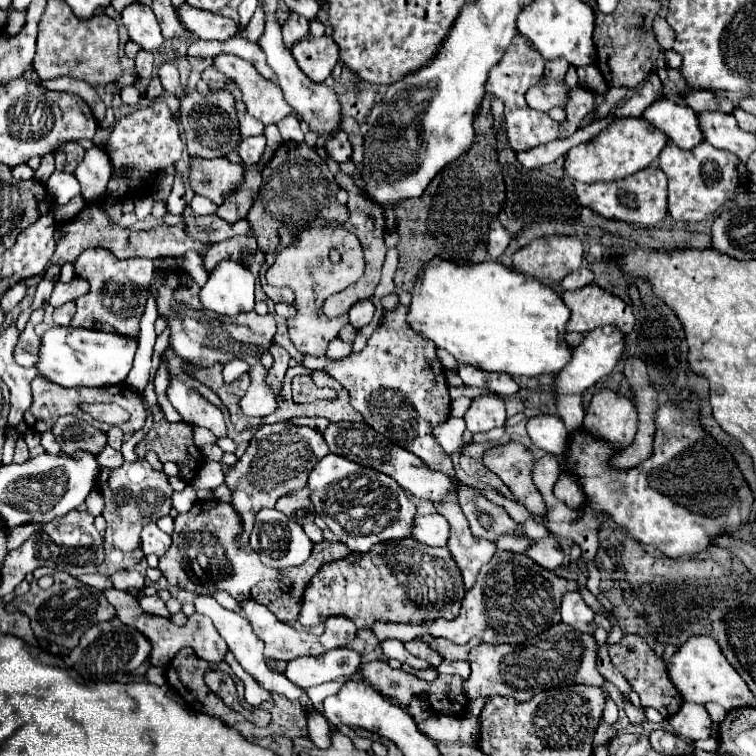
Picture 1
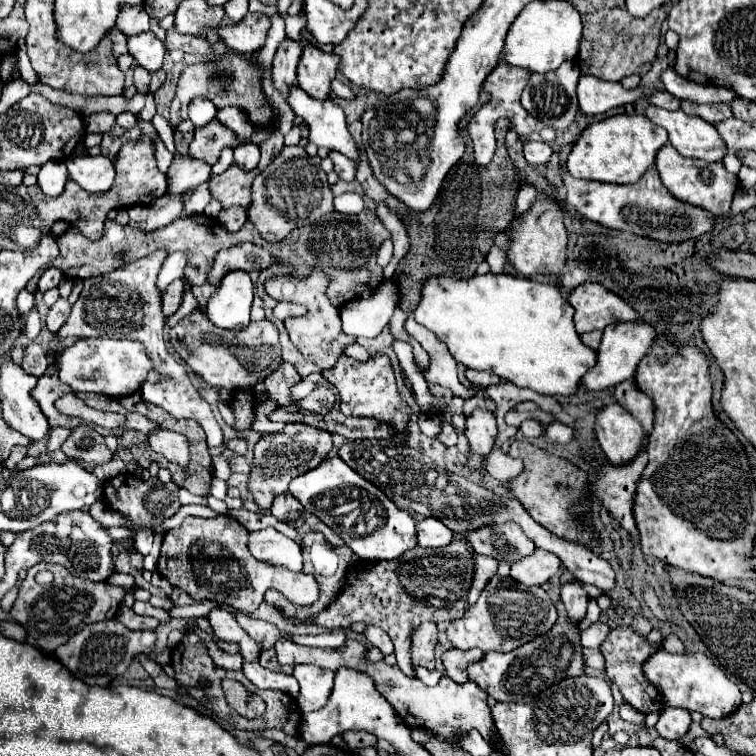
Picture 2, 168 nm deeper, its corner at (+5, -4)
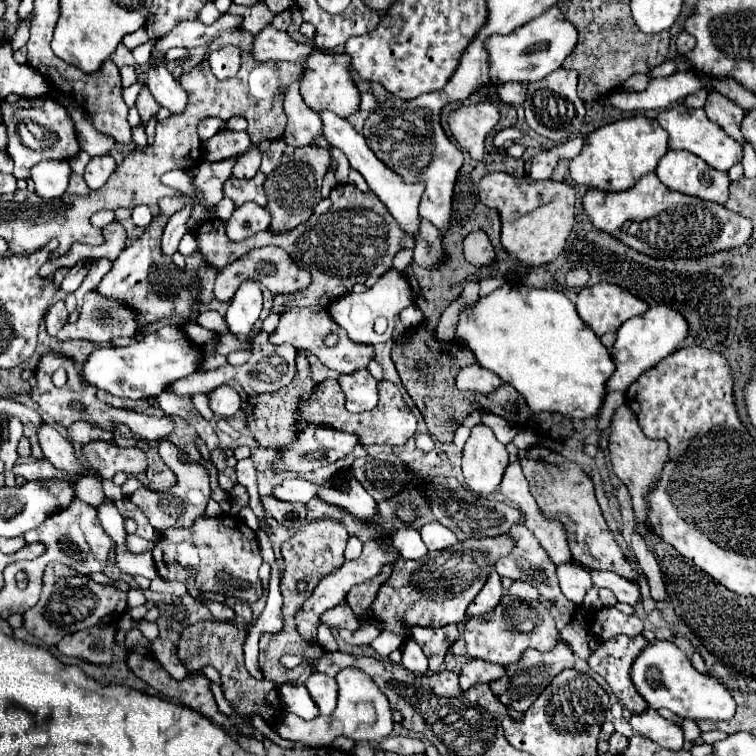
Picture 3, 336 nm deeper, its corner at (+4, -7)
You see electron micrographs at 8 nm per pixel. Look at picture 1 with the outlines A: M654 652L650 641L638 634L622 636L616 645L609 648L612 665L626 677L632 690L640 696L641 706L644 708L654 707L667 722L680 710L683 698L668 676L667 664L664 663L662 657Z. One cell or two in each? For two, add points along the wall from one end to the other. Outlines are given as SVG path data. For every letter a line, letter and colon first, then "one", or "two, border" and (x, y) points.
A: one

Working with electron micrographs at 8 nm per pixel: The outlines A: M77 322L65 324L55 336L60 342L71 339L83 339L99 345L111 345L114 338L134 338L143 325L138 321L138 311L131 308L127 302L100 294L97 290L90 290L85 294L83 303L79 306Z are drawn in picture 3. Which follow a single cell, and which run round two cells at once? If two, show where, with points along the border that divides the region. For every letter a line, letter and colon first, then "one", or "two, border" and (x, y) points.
A: one

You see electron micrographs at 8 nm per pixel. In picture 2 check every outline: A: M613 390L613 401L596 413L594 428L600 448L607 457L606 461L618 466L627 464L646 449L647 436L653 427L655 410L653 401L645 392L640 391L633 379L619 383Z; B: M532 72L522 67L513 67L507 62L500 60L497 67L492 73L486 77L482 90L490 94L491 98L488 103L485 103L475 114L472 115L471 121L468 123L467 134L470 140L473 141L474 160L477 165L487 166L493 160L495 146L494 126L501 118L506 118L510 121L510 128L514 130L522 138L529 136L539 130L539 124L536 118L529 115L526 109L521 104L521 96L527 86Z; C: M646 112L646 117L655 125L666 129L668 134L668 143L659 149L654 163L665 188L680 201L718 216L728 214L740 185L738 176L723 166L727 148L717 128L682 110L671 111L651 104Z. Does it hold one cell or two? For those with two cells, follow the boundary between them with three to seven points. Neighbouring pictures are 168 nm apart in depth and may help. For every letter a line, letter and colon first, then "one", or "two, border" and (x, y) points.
A: two, border (613, 401), (615, 400), (620, 404), (640, 424), (646, 436)
B: one
C: two, border (668, 141), (684, 156), (703, 158), (709, 162), (722, 162)

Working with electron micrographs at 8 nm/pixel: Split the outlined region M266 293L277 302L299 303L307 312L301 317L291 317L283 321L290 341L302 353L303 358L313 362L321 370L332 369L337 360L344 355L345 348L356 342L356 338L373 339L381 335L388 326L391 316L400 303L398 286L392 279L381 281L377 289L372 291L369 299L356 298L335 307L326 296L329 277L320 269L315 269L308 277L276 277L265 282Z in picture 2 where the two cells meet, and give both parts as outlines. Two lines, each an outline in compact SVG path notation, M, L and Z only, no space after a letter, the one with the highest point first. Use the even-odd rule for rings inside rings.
M315 269L308 277L276 277L265 282L266 293L277 302L299 303L306 307L307 312L301 317L291 317L283 321L290 341L302 353L303 358L313 362L321 370L332 369L337 360L344 355L345 348L356 342L356 338L342 331L342 322L339 309L329 302L326 289L329 286L329 277L320 269Z
M392 279L381 281L369 299L356 298L338 307L342 331L355 338L373 339L381 335L400 303L398 286Z

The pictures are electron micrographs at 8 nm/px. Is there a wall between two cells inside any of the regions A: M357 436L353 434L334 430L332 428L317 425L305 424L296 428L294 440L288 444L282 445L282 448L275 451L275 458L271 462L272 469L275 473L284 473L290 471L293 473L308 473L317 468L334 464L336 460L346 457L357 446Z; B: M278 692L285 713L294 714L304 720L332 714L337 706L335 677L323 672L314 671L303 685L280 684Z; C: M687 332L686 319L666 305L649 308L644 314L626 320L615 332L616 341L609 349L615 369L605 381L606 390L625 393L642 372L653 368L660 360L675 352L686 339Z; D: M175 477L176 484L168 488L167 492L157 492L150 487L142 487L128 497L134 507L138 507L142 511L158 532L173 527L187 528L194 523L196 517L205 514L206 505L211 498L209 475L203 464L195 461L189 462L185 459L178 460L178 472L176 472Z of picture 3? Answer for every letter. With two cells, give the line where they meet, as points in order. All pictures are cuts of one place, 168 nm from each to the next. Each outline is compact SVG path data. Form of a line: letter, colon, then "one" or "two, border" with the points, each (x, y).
A: one
B: two, border (302, 685), (309, 693), (319, 714)
C: one
D: one

